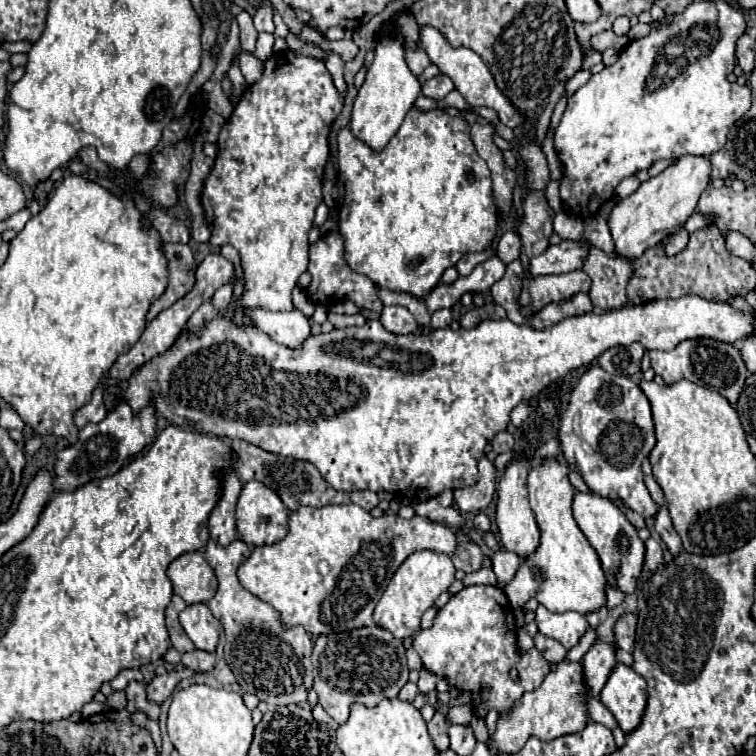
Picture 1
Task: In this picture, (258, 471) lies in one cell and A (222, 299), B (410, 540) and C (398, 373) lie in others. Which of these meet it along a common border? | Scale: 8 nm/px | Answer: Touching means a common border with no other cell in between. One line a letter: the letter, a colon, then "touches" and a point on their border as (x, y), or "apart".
A: apart
B: touches (332, 504)
C: touches (303, 460)

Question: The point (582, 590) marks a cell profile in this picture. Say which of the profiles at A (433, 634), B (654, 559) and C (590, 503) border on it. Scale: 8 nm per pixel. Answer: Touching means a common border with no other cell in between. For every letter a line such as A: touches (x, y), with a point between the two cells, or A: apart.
A: touches (508, 600)
B: apart
C: touches (587, 539)

